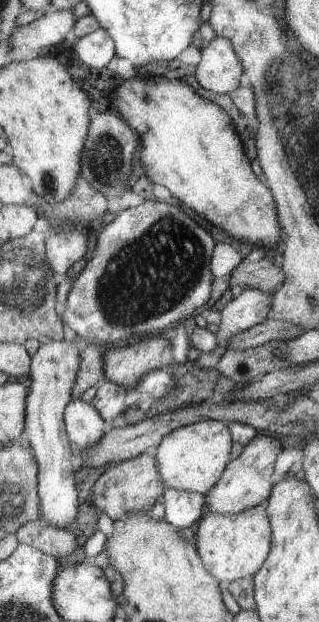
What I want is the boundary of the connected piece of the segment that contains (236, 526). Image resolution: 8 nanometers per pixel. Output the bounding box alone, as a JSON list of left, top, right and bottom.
[193,504,272,583]

